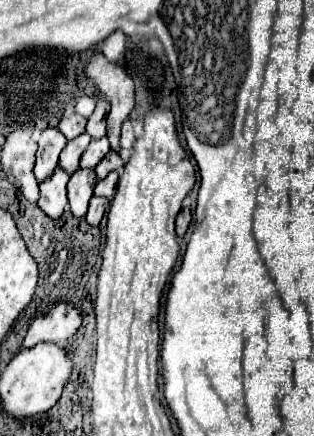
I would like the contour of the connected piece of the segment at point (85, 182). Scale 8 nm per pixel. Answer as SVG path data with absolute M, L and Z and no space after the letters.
M78 168L68 182L68 204L74 216L84 218L88 210L88 200L92 198L92 190L96 184L96 172L92 168Z

